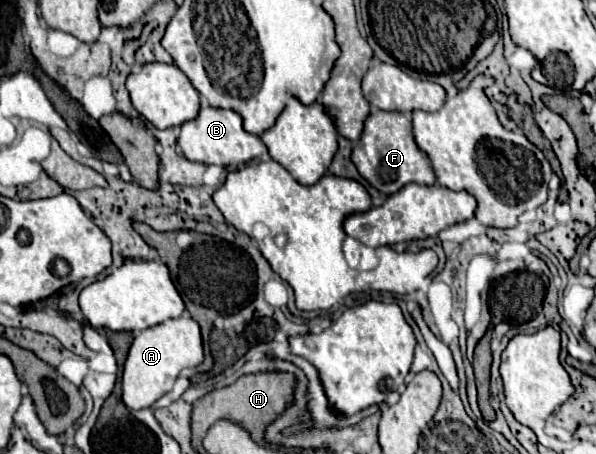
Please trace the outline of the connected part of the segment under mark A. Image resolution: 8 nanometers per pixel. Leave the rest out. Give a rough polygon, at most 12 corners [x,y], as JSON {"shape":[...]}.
{"shape":[[190,316],[136,334],[122,374],[126,408],[150,408],[202,362]]}

